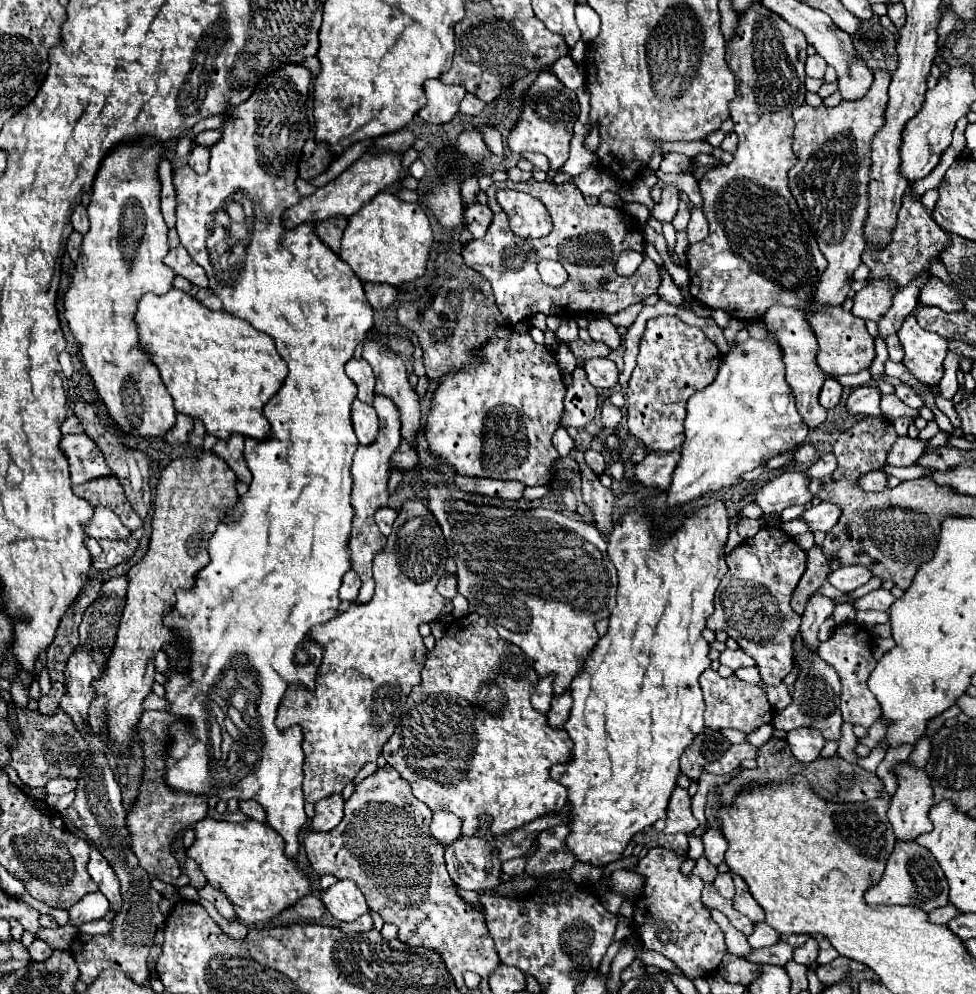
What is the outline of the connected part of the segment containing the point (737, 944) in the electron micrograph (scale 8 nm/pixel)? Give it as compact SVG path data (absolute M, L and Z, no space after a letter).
M709 910L709 912L711 912L711 916L713 916L713 920L719 924L719 928L725 932L727 950L729 950L731 954L739 956L739 958L747 958L747 954L751 952L751 948L749 948L749 944L747 944L745 934L739 932L737 928L733 928L733 926L729 924L729 920L727 920L721 912L717 912L717 910Z

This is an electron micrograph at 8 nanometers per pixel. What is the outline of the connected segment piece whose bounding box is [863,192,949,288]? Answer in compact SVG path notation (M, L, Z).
M907 192L903 206L899 210L899 216L897 216L895 230L891 234L891 242L883 250L867 248L863 252L863 264L867 264L871 268L869 280L879 278L879 276L881 278L893 278L903 288L909 282L909 278L927 270L929 262L939 256L939 250L947 242L949 242L949 236L945 234L945 230L939 228L939 224L925 212L923 204L915 198L911 198Z

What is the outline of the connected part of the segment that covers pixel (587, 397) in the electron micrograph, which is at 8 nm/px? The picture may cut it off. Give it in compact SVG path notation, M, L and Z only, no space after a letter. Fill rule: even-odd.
M577 366L573 372L573 384L567 386L561 426L585 428L595 418L595 412L597 412L597 390L589 384L583 368Z

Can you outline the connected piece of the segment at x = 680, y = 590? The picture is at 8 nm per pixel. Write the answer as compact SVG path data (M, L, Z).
M715 502L711 506L705 506L701 510L697 510L695 514L691 514L685 524L673 532L671 538L667 540L653 540L651 536L651 526L649 526L649 518L643 516L641 512L631 512L627 516L623 516L611 534L609 540L609 558L617 568L617 576L619 576L619 588L617 588L617 606L611 612L609 618L609 632L599 638L597 646L593 648L591 656L585 662L585 670L573 680L571 684L571 696L573 696L573 708L571 708L571 716L565 722L565 730L569 734L569 738L573 740L573 760L569 764L557 764L551 768L551 778L561 782L567 788L567 800L571 804L571 818L573 822L569 824L571 832L565 838L565 846L567 850L579 860L579 862L587 862L593 866L605 866L609 862L617 862L623 858L623 850L627 848L627 844L631 842L631 838L641 832L647 826L653 826L657 820L665 820L665 810L667 810L667 802L671 798L671 792L677 788L677 778L681 774L679 770L679 758L683 754L683 750L693 742L693 738L699 734L699 730L703 728L703 710L705 710L705 700L699 688L699 676L701 672L705 672L711 666L711 660L707 656L709 652L709 642L701 636L701 632L705 630L705 622L709 618L709 614L713 614L713 594L723 578L723 574L727 572L727 564L725 564L725 542L727 542L727 534L729 534L729 518L727 518L727 510L723 502Z

